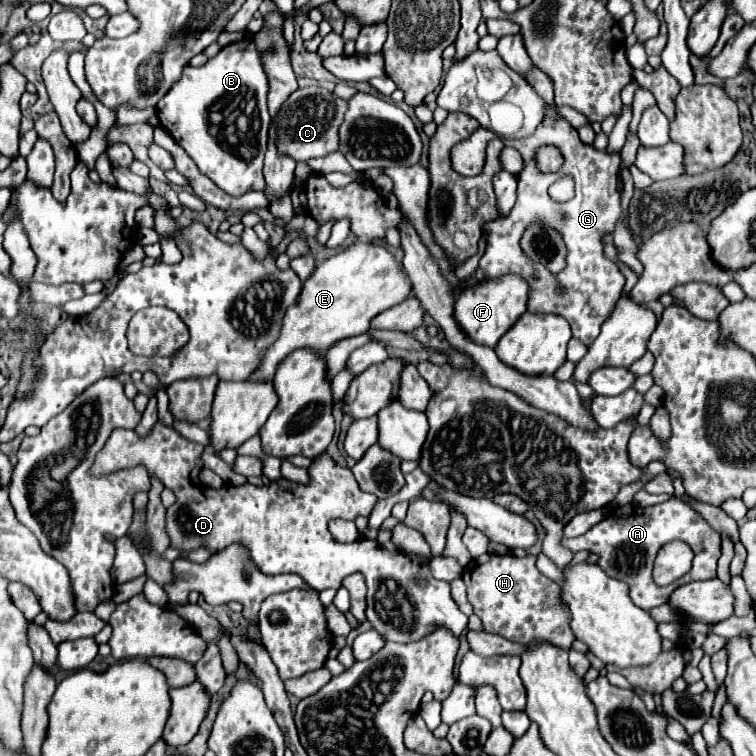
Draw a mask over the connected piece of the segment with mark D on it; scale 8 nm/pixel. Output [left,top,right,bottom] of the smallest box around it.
[89,420,467,644]

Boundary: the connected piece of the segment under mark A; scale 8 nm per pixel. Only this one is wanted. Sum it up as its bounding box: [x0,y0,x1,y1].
[561,496,721,610]

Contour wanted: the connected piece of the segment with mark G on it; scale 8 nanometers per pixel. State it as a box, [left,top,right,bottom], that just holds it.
[455,66,625,346]

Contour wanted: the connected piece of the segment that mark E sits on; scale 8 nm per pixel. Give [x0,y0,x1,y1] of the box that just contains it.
[247,242,411,382]

